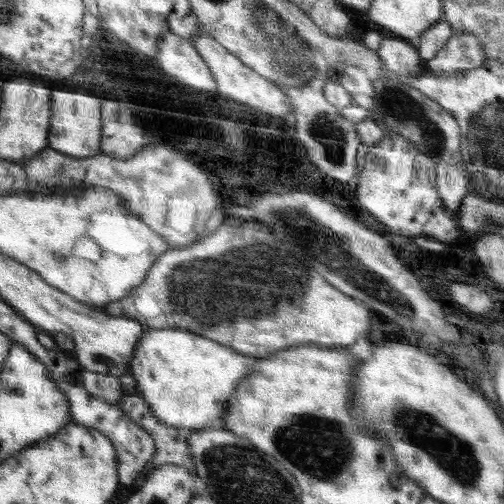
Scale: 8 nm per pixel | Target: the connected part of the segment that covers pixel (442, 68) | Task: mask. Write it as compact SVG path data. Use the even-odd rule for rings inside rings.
M456 34L450 36L450 40L436 53L434 58L426 62L427 72L438 74L438 76L456 75L458 72L472 70L487 62L484 48L480 46L478 38L472 34Z

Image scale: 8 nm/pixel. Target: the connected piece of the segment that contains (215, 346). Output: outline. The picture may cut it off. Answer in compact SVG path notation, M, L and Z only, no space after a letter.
M148 328L138 341L128 373L132 374L136 385L140 387L140 394L150 405L150 411L158 417L159 422L176 428L201 430L216 427L222 422L221 419L226 416L226 402L236 390L238 382L246 378L256 364L256 357L238 353L228 345L188 330Z

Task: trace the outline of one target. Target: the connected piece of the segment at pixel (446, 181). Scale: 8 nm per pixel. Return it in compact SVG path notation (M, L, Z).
M439 162L436 163L436 190L446 210L456 212L462 199L470 192L469 178L462 166Z

